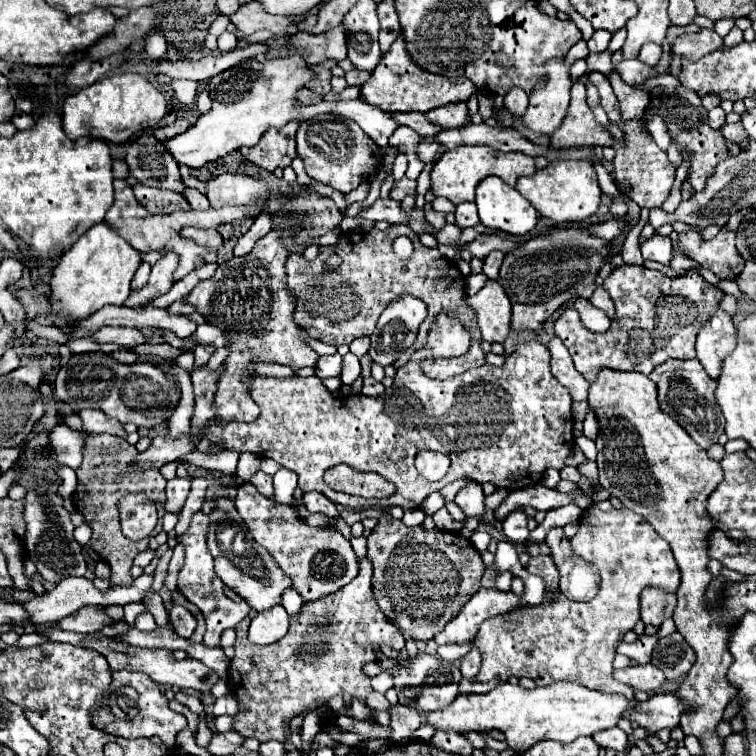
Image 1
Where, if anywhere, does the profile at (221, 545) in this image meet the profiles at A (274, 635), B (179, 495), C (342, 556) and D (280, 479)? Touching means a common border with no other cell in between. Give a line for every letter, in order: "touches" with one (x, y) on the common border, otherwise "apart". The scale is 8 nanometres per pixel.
A: touches (270, 607)
B: apart
C: touches (261, 546)
D: apart

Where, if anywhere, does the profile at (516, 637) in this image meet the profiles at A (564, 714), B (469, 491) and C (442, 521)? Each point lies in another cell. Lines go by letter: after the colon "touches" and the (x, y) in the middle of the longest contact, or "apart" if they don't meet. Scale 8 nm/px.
A: touches (587, 687)
B: apart
C: apart

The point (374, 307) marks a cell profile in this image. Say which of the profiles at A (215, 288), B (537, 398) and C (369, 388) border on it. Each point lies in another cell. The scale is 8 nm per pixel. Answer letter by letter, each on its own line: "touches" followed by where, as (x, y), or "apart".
A: touches (295, 295)
B: touches (474, 366)
C: apart

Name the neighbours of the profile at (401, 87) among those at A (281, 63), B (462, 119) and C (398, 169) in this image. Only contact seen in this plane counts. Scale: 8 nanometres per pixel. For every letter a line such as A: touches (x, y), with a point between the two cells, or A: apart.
A: touches (374, 105)
B: touches (445, 104)
C: apart

